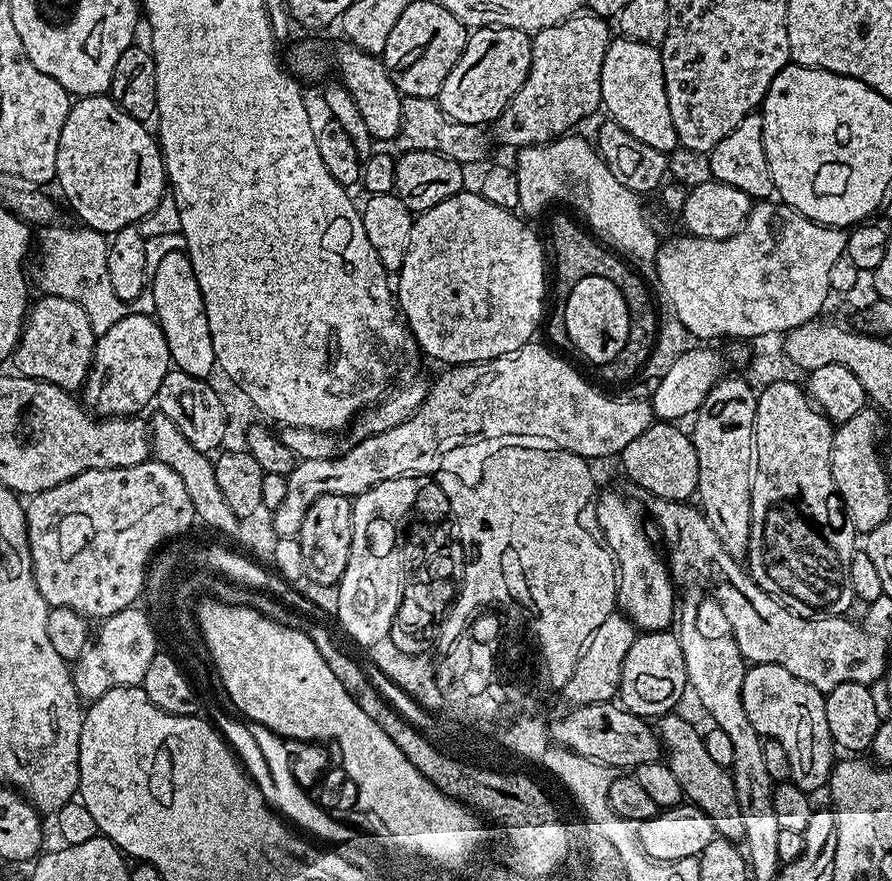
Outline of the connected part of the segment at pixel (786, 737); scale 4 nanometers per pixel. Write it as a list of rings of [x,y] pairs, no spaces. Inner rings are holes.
[[[753,664],[745,671],[742,682],[742,707],[750,718],[756,733],[761,738],[776,740],[786,750],[786,758],[790,758],[790,770],[792,771],[791,783],[798,785],[803,792],[815,794],[820,787],[829,783],[834,759],[834,745],[830,726],[826,726],[826,706],[824,705],[825,693],[820,692],[810,682],[802,682],[802,678],[794,678],[790,670],[786,670],[777,664]]]

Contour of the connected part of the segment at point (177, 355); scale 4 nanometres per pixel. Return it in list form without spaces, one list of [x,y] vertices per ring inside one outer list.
[[[180,248],[167,252],[151,271],[150,287],[154,296],[154,316],[166,335],[173,367],[192,377],[207,379],[215,371],[216,355],[209,322],[206,319],[205,303],[198,280],[194,278],[192,263],[187,253]]]

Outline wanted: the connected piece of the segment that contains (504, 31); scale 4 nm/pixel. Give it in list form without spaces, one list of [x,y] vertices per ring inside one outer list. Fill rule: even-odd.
[[[478,28],[469,35],[466,46],[454,62],[454,70],[446,74],[446,82],[442,82],[438,103],[440,109],[454,122],[463,124],[491,125],[506,110],[506,106],[518,94],[522,82],[526,82],[526,74],[530,70],[532,57],[532,36],[522,30],[509,28]]]

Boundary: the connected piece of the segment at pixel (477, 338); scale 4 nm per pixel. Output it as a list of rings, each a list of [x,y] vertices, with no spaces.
[[[465,190],[456,196],[446,198],[446,202],[438,202],[430,210],[419,213],[412,221],[410,230],[410,246],[406,250],[406,258],[394,280],[394,296],[402,313],[403,323],[407,331],[416,339],[416,344],[432,360],[441,360],[444,366],[458,364],[481,364],[483,360],[493,360],[502,354],[517,352],[522,345],[529,343],[544,316],[544,295],[550,292],[550,276],[544,273],[546,264],[546,248],[540,245],[536,232],[528,224],[527,219],[521,218],[513,209],[494,206],[494,202],[486,202],[486,198],[476,190]]]

